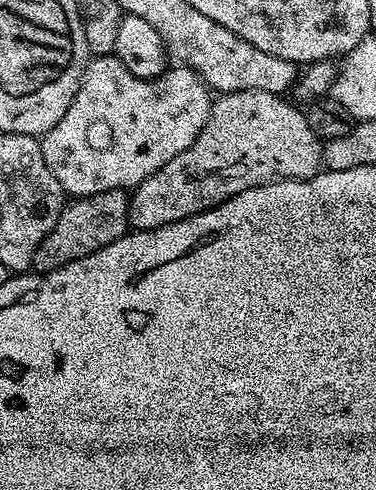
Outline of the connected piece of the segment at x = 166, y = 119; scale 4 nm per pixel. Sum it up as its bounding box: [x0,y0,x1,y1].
[40,57,212,196]

